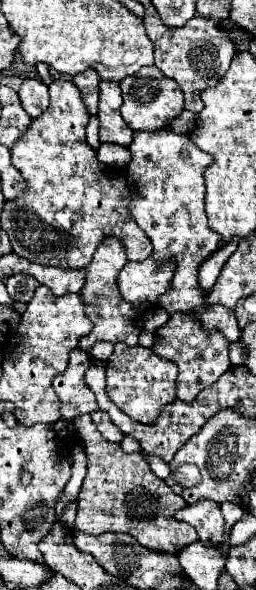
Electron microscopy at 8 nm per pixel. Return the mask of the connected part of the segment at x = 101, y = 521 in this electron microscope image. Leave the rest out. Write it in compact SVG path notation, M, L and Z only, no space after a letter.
M80 415L80 419L74 419L74 425L88 457L88 473L78 495L78 513L74 521L76 531L88 535L102 535L106 531L130 533L146 549L172 555L178 555L188 543L198 541L194 527L174 517L176 511L186 507L186 501L150 471L142 453L128 455L118 443L106 441L90 415Z

